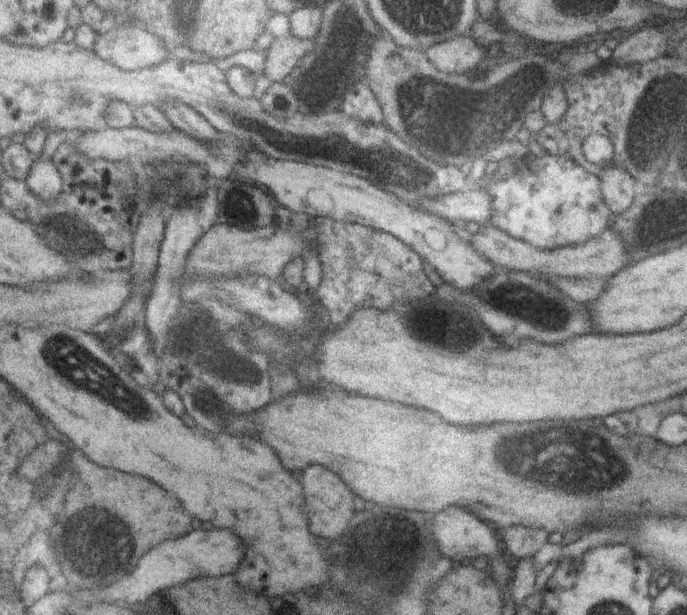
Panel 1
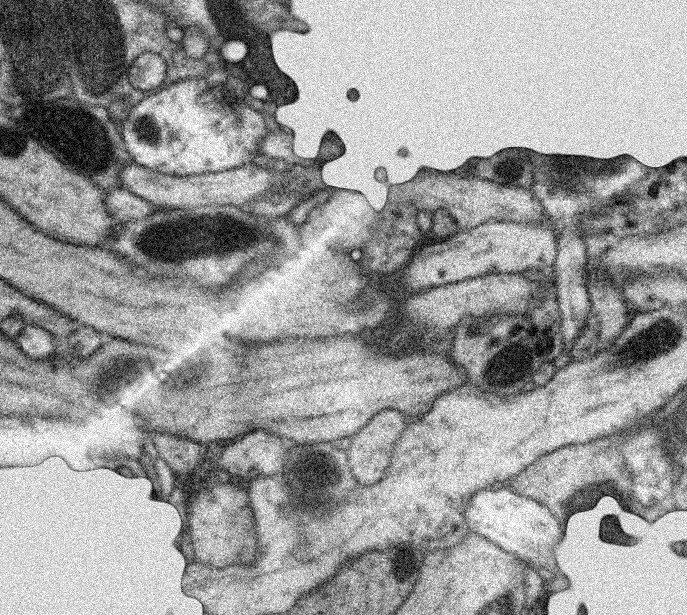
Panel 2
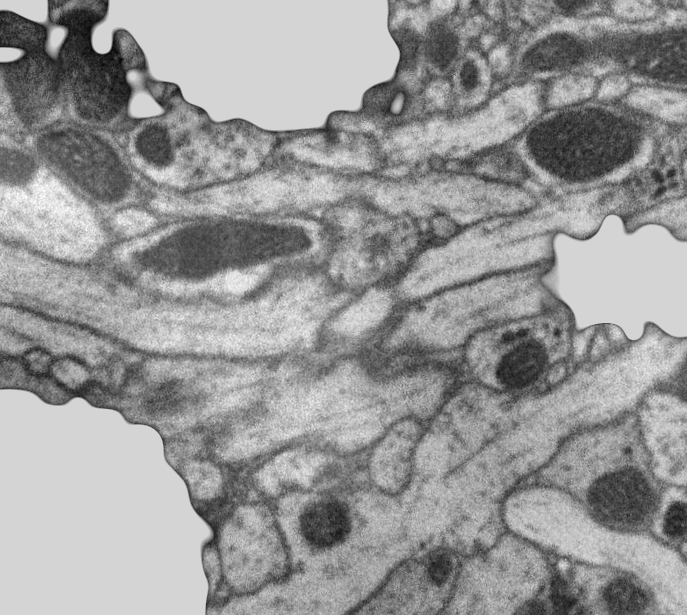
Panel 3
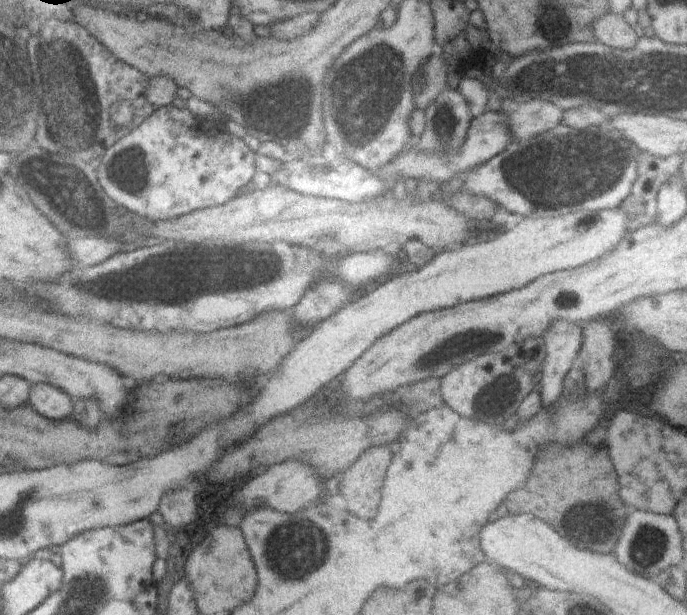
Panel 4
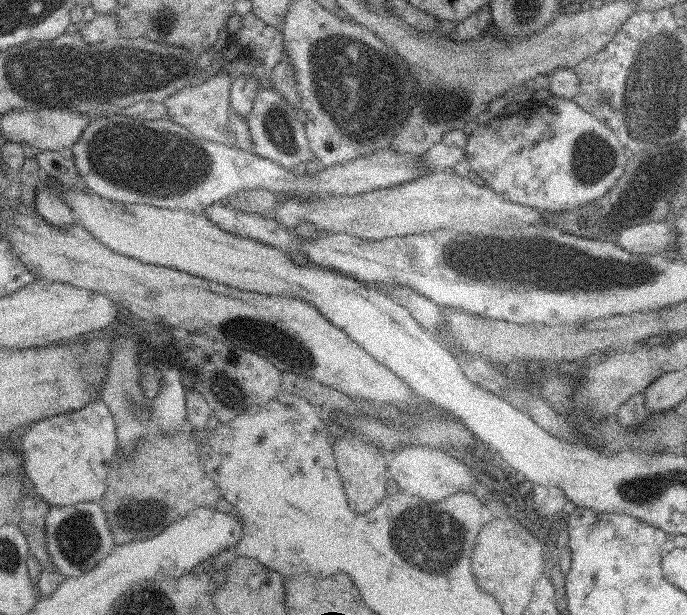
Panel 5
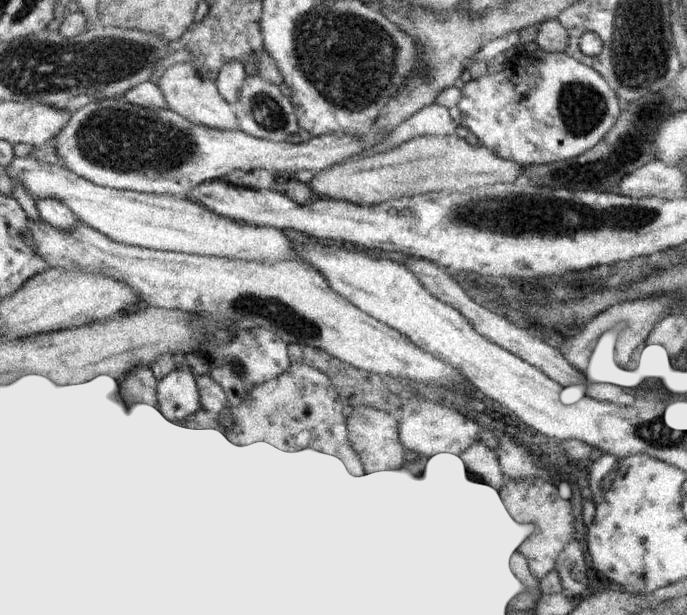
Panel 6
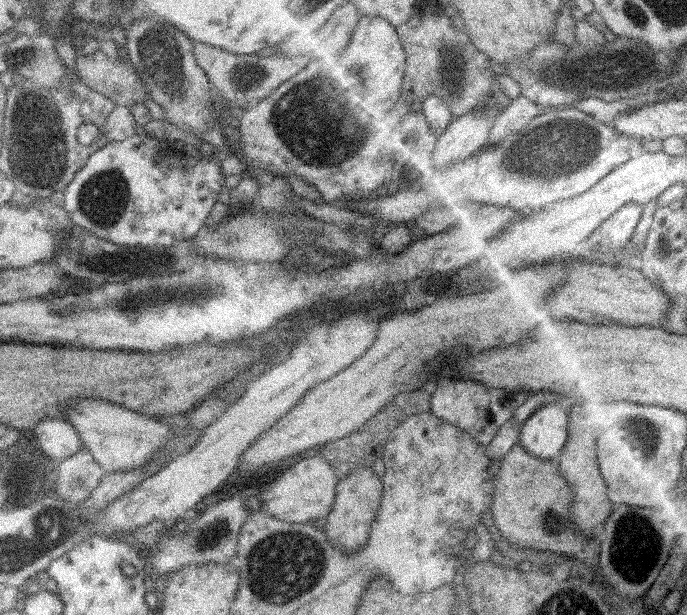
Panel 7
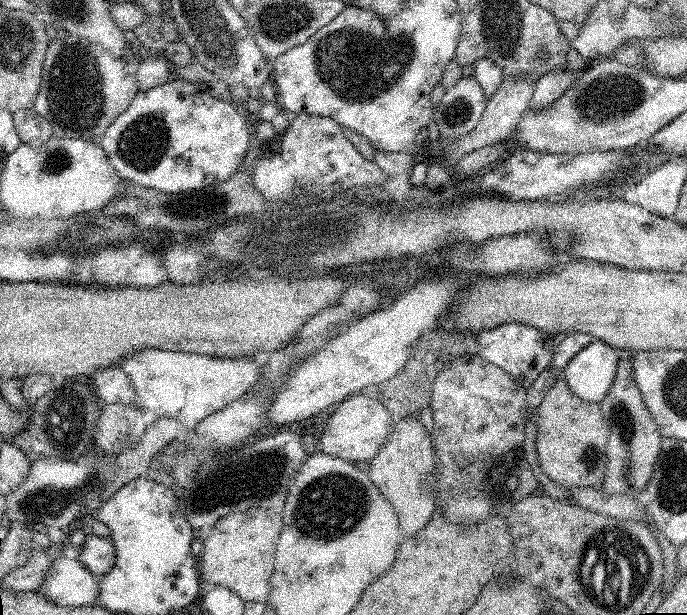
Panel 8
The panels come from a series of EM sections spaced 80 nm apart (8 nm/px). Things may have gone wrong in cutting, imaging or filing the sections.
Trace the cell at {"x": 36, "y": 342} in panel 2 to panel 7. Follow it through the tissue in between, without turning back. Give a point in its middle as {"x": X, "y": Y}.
{"x": 56, "y": 437}

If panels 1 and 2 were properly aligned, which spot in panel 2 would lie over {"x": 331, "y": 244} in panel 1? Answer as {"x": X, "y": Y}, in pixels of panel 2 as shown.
{"x": 414, "y": 187}

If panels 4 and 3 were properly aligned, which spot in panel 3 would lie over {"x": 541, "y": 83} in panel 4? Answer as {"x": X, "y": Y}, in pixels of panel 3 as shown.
{"x": 564, "y": 57}

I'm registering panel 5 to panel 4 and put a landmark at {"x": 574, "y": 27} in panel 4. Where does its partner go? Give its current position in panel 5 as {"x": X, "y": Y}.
{"x": 144, "y": 19}

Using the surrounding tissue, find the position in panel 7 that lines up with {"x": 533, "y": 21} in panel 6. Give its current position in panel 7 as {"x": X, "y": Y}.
{"x": 143, "y": 104}

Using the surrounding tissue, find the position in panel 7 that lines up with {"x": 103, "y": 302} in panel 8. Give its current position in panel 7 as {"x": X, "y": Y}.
{"x": 58, "y": 358}

